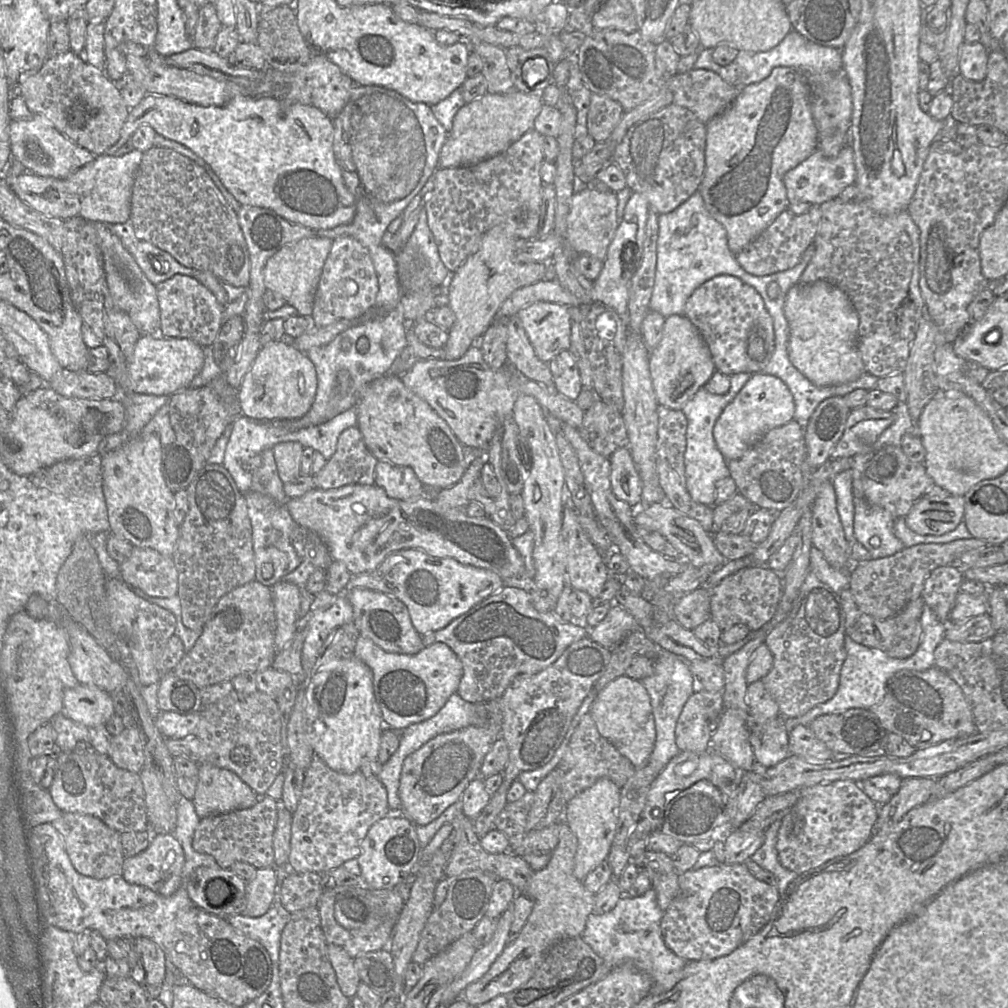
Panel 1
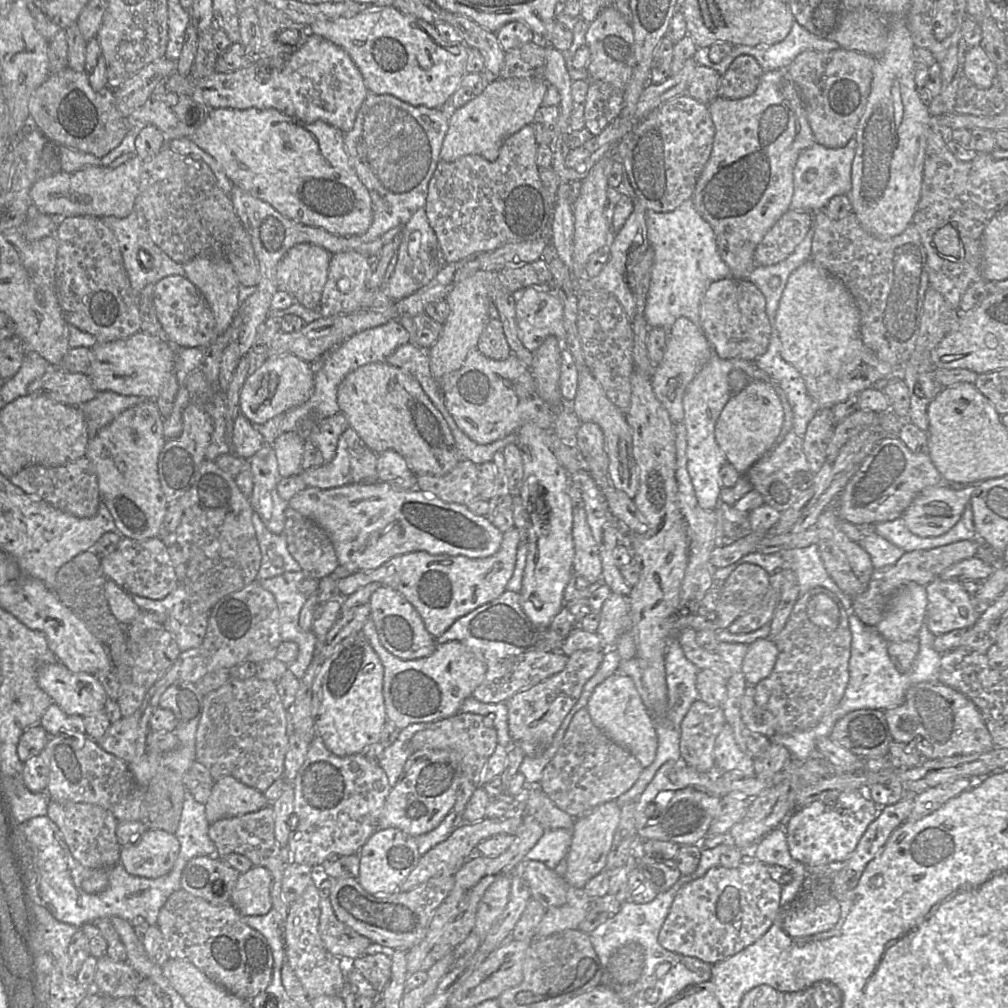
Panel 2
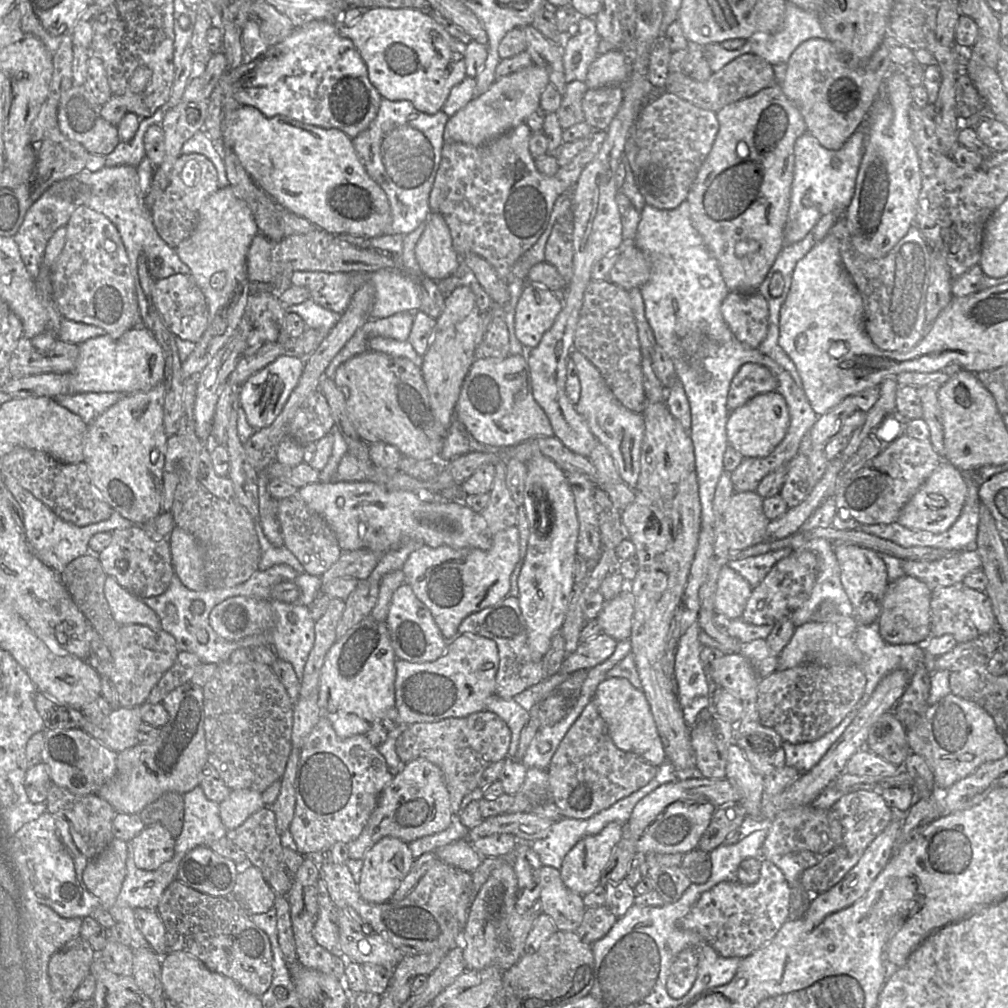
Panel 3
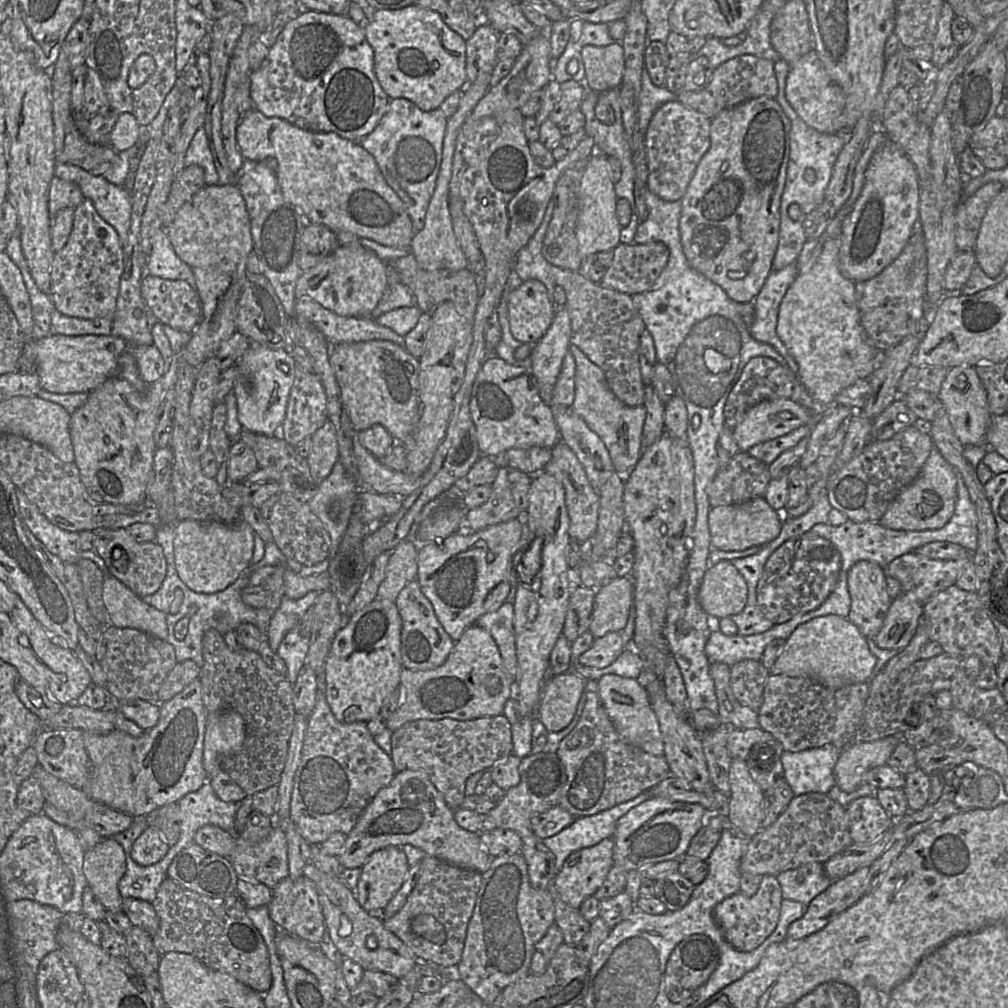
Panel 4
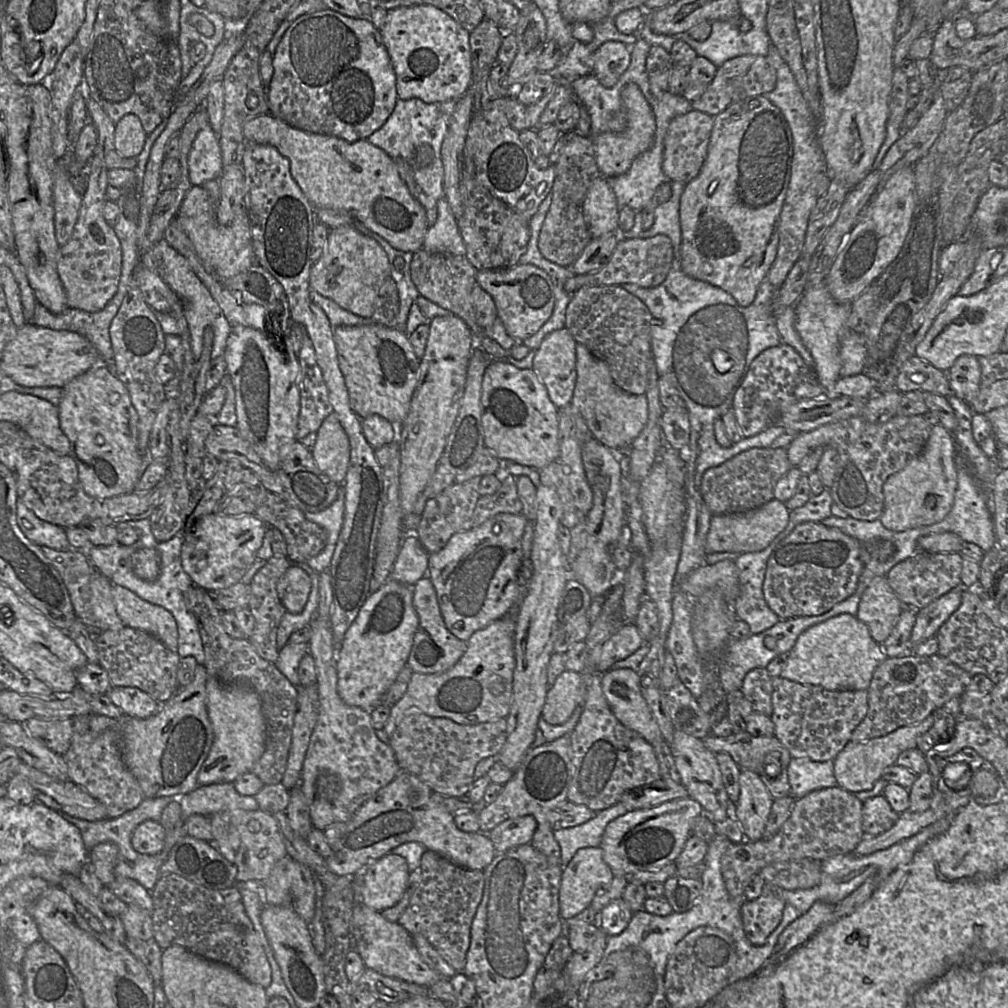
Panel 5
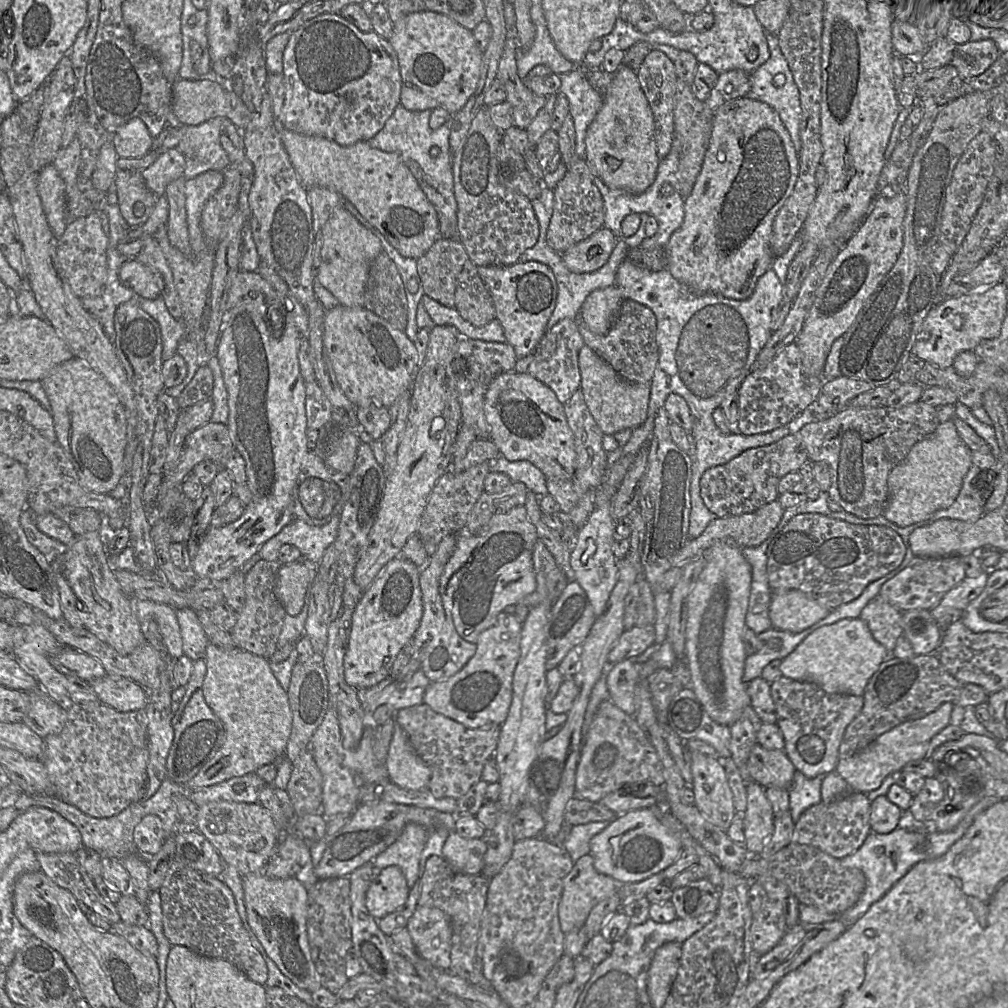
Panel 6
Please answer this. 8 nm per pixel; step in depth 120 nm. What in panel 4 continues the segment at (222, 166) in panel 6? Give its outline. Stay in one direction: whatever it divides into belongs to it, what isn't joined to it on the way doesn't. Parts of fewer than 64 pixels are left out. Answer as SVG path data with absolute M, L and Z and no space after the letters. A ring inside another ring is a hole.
M202 126L197 130L186 151L185 166L198 165L204 170L206 186L218 184L218 173L210 150L206 130Z

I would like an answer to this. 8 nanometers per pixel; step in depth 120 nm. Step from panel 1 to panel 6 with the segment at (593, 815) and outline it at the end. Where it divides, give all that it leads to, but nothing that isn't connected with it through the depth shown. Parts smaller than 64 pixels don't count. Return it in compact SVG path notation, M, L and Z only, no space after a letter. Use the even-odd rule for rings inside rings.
M591 854L580 857L563 880L558 906L561 930L567 934L585 925L590 911L618 886L612 877L596 871Z

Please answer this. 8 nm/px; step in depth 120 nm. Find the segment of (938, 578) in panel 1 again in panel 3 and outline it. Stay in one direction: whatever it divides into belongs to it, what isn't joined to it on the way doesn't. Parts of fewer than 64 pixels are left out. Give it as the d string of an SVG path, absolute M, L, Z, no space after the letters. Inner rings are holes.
M961 583L931 591L930 625L927 637L950 635L956 644L971 641L994 629L994 615L984 591L975 591Z

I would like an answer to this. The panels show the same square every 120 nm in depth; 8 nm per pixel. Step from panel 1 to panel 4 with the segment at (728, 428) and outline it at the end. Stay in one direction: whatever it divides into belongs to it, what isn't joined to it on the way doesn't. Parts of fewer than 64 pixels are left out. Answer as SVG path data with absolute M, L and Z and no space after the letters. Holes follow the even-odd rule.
M791 399L764 400L745 413L732 433L739 450L748 452L751 447L786 435L800 426L814 425L822 416Z

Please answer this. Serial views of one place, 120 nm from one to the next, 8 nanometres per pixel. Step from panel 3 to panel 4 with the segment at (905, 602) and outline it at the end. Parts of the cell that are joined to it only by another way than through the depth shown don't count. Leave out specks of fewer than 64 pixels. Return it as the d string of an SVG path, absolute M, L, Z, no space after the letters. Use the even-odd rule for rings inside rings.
M902 593L892 600L883 625L875 636L877 646L885 650L906 648L923 619L923 604L914 596Z

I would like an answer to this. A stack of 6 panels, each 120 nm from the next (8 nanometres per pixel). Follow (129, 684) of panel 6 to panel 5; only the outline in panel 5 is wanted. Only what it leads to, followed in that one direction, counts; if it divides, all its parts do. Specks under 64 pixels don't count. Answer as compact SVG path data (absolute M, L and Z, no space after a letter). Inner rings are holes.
M112 686L106 695L127 716L136 719L146 719L161 707L160 703L136 687Z

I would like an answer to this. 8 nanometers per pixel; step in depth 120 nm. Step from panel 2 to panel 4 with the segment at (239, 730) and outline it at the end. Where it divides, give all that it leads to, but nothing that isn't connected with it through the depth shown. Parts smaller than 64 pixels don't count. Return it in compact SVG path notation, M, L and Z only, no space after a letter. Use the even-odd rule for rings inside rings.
M215 628L204 633L202 648L204 664L199 679L207 713L233 710L242 715L246 725L242 748L238 753L224 758L221 769L247 796L278 785L286 763L296 715L292 683L286 676L271 669L257 651L246 648L238 651L229 649L222 634Z

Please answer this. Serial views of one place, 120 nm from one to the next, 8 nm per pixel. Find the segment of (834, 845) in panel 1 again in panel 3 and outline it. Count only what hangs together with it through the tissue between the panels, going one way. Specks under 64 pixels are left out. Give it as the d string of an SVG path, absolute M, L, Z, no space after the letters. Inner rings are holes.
M856 790L846 793L829 810L843 828L842 846L850 855L862 855L871 842L890 824L894 812L877 790Z

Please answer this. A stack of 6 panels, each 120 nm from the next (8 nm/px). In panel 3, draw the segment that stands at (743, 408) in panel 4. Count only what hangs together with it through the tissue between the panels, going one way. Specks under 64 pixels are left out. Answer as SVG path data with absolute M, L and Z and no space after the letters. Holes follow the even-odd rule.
M755 363L743 364L733 377L727 396L728 410L734 411L753 397L775 391L777 380L770 370Z

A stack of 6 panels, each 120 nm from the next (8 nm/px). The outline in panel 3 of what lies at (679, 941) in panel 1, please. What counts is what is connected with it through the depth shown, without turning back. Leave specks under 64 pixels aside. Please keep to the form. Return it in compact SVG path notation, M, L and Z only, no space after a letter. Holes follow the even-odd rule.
M761 860L760 877L752 885L721 882L705 891L678 927L697 932L722 957L744 958L770 941L788 919L791 888L783 873L771 862Z

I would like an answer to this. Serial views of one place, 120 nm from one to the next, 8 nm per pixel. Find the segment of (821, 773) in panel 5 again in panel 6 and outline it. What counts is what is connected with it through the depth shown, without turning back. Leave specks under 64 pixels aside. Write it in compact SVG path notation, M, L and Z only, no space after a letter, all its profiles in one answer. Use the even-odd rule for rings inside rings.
M795 770L789 787L789 811L794 824L805 810L822 802L821 784L825 775L821 774L815 778L808 778L800 771Z

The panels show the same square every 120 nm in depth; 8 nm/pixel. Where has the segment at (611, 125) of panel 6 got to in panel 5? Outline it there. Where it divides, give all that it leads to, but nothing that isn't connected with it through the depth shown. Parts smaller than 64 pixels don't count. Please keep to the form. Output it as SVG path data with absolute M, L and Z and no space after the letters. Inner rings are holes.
M636 83L625 85L621 91L621 100L627 116L625 130L621 133L606 132L593 137L597 166L606 178L626 173L634 159L652 146L655 138L655 116L639 86Z

